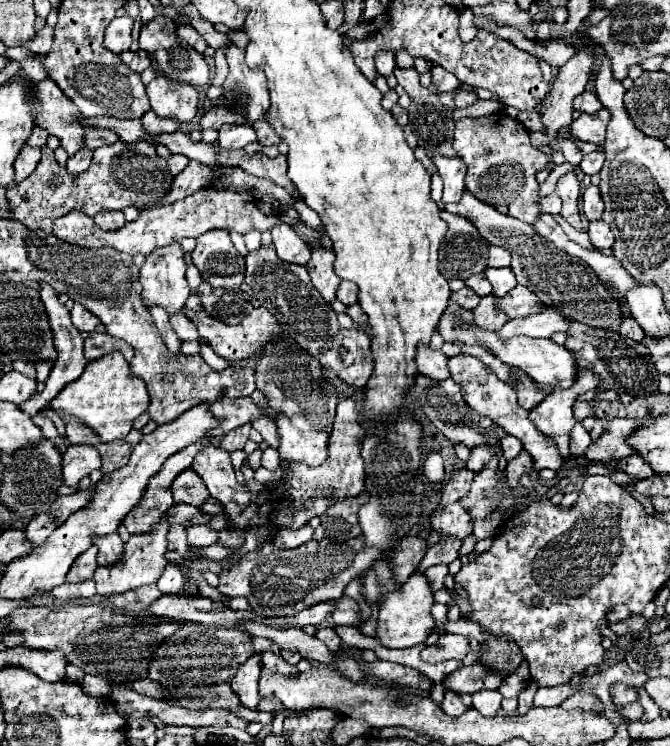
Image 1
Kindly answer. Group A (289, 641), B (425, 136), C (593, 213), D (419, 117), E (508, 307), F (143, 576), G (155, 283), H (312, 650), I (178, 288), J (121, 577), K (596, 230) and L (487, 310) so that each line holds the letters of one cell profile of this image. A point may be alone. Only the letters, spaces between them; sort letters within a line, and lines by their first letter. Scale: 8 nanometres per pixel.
A H
B D
C
E
F J
G I
K
L

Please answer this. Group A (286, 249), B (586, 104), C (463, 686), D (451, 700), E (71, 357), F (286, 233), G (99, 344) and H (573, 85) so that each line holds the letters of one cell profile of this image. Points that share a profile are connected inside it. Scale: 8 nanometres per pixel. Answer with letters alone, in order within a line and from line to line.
A F
B
C
D
E
G
H

